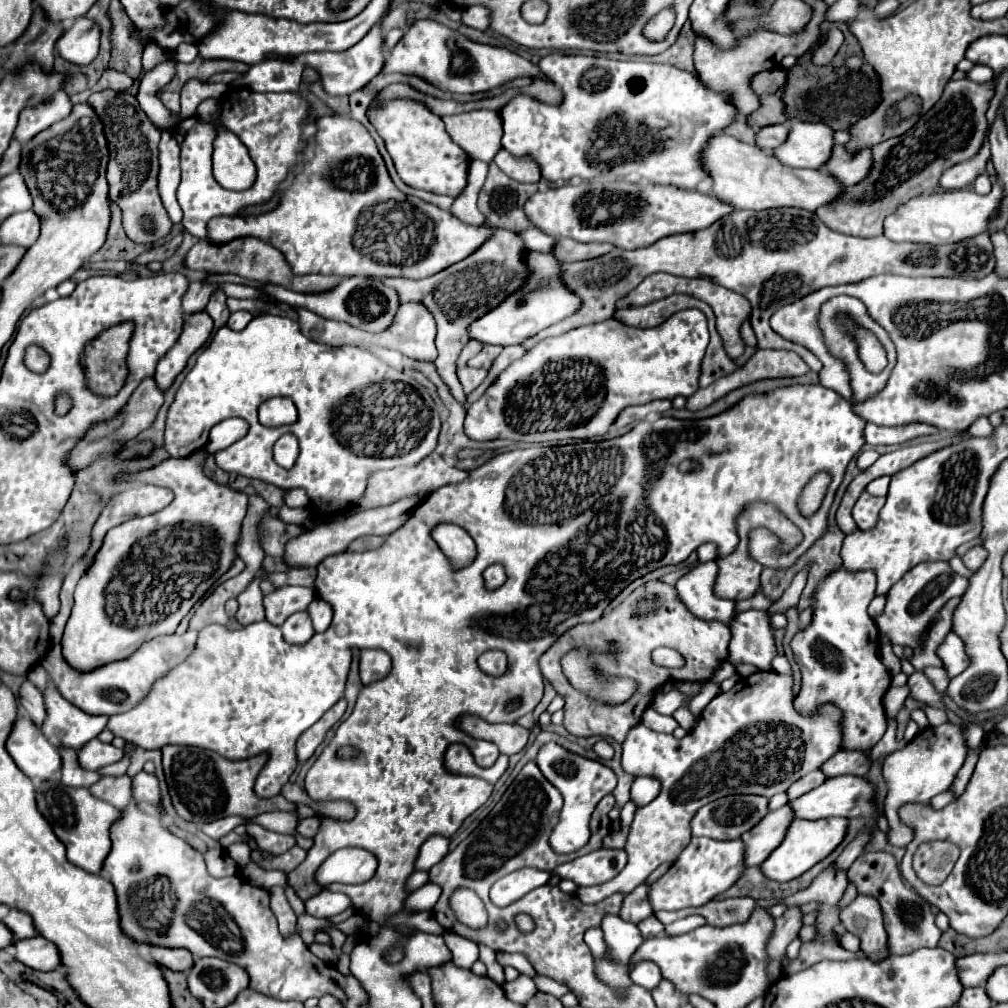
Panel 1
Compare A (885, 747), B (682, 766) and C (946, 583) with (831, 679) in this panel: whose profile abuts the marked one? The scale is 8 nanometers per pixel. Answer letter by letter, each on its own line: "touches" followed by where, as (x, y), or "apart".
A: touches (882, 735)
B: touches (817, 714)
C: touches (877, 626)

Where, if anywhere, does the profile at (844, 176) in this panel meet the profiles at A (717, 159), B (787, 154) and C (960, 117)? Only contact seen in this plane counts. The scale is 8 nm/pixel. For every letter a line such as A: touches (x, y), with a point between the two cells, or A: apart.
A: touches (832, 175)
B: touches (829, 156)
C: touches (867, 172)

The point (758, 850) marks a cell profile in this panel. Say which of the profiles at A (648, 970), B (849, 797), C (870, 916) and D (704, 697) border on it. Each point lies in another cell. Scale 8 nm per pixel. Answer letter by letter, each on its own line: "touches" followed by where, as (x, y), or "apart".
A: apart
B: touches (790, 810)
C: apart
D: apart

